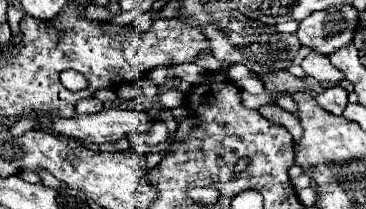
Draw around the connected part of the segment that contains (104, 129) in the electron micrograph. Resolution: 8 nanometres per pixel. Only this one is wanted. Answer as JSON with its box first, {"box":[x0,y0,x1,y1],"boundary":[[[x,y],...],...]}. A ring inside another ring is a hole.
{"box":[51,109,151,143],"boundary":[[[103,109],[93,115],[75,115],[71,119],[53,119],[51,129],[59,135],[79,139],[83,143],[111,143],[129,133],[147,133],[151,117],[133,109]]]}

